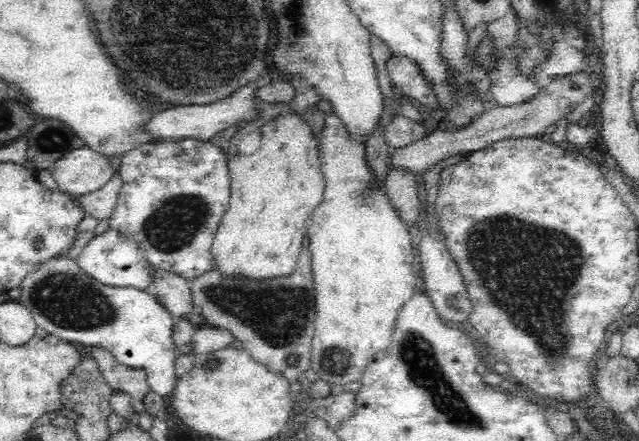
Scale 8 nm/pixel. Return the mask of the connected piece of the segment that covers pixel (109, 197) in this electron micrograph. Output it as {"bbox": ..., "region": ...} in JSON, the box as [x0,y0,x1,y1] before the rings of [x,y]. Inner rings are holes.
{"bbox":[77,173,121,223],"region":[[[115,173],[101,189],[78,197],[77,200],[80,202],[79,205],[84,211],[84,215],[95,217],[98,223],[104,219],[110,219],[115,214],[115,209],[117,209],[121,188],[121,176]]]}

